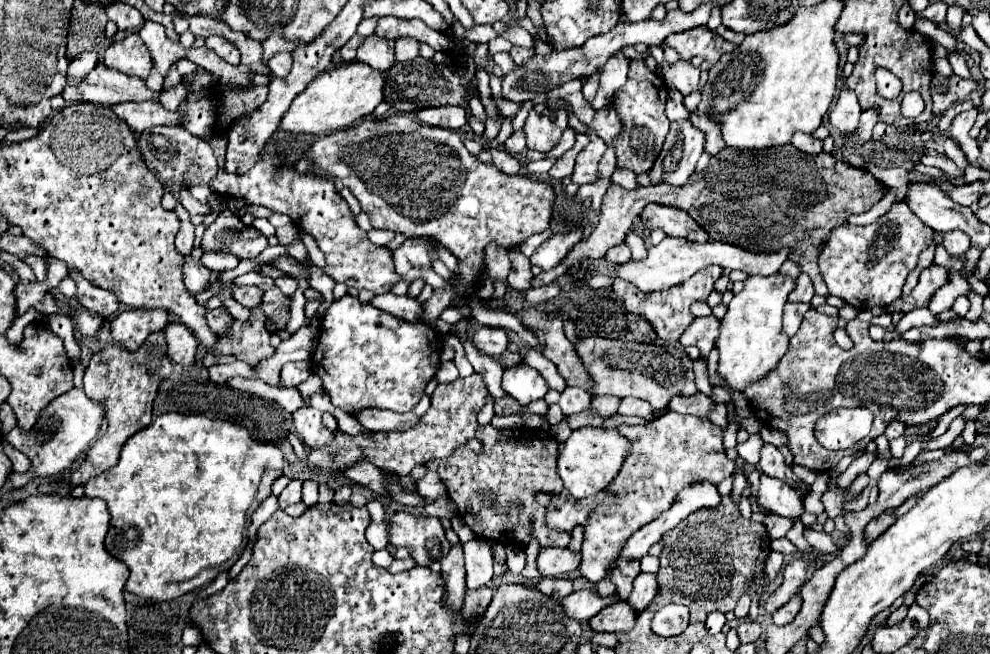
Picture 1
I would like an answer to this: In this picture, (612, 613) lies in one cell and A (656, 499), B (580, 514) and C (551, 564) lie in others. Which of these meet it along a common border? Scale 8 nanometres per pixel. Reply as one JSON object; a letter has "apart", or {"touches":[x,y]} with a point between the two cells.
{"A":"apart","B":"apart","C":"apart"}

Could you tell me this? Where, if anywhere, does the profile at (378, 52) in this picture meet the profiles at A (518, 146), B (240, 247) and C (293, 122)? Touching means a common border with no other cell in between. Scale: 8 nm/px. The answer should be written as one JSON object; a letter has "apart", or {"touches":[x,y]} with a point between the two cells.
{"A":"apart","B":"apart","C":{"touches":[369,66]}}

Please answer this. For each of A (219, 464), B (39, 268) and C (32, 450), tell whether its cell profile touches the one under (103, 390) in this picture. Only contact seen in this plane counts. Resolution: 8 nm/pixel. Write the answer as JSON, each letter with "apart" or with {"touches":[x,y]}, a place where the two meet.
{"A":{"touches":[120,452]},"B":"apart","C":{"touches":[95,400]}}

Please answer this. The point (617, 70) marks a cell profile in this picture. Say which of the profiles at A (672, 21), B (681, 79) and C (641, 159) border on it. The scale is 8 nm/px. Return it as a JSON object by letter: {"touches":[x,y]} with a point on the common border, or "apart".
{"A":{"touches":[609,57]},"B":"apart","C":{"touches":[624,84]}}

